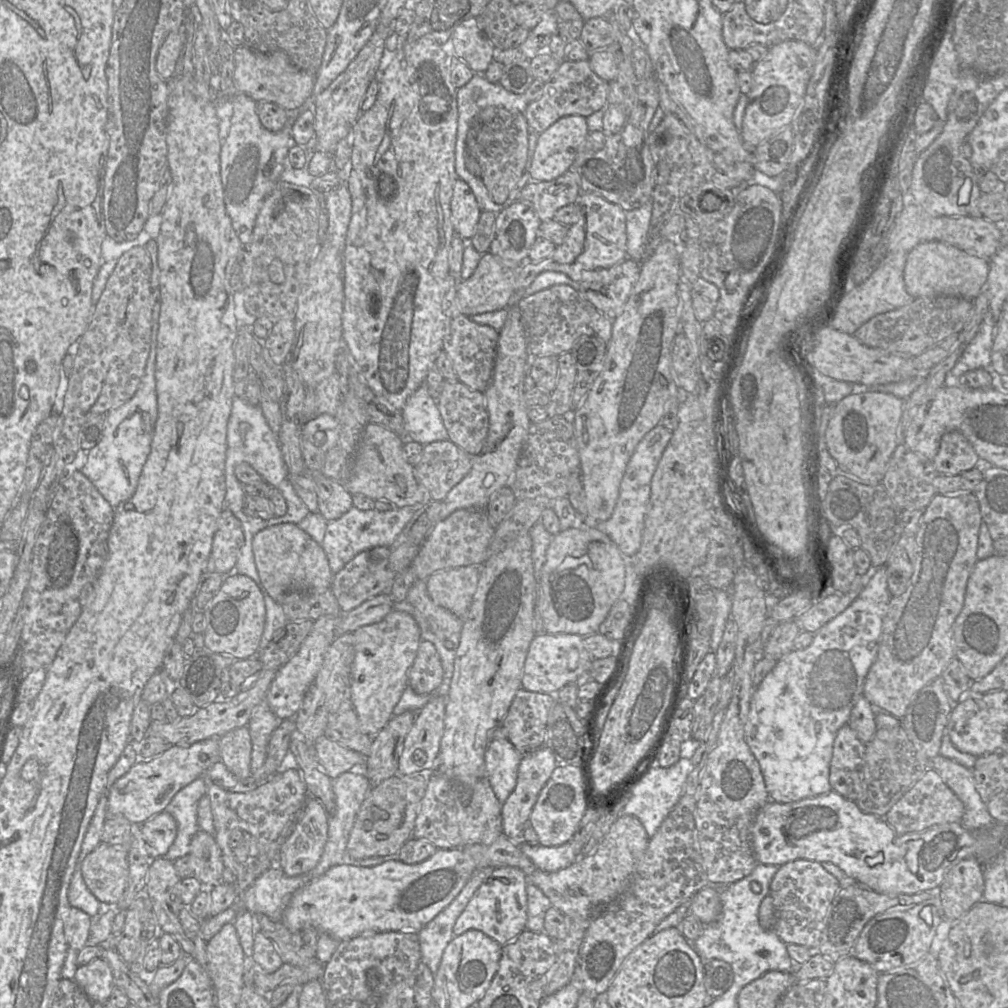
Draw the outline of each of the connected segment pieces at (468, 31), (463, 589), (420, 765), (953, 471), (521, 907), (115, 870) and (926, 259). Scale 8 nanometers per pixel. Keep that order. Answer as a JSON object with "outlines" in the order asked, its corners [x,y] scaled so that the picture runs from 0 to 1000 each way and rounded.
{"outlines":[[[[472,18],[464,19],[453,26],[439,45],[444,56],[454,57],[471,72],[482,70],[492,51],[478,34]]],[[[477,561],[436,565],[423,574],[429,596],[456,613],[461,613],[473,584]]],[[[432,690],[417,705],[404,728],[395,755],[395,768],[433,764],[442,704],[440,690]]],[[[943,428],[935,433],[925,459],[932,470],[949,471],[967,464],[970,455],[958,434],[950,428]]],[[[508,859],[493,860],[469,887],[449,920],[450,929],[464,923],[474,923],[491,933],[497,938],[511,933],[520,923],[523,915],[523,871],[520,865]]],[[[100,835],[84,850],[81,867],[87,882],[104,900],[116,899],[127,876],[126,840]]],[[[920,239],[908,244],[901,250],[897,266],[899,289],[907,296],[937,293],[965,299],[977,286],[980,273],[979,257],[934,239]]]]}

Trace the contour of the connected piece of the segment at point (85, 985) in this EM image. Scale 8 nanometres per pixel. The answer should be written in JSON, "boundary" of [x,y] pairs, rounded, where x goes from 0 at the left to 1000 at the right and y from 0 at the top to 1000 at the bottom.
{"boundary":[[[100,949],[77,958],[73,973],[91,994],[104,994],[114,979],[108,956]]]}

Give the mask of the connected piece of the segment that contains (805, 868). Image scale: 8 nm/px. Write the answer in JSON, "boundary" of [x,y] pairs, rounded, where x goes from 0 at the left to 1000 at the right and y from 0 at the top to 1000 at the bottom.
{"boundary":[[[792,852],[775,858],[766,872],[762,887],[768,899],[767,925],[780,937],[811,943],[822,900],[833,881],[831,873],[813,855]]]}

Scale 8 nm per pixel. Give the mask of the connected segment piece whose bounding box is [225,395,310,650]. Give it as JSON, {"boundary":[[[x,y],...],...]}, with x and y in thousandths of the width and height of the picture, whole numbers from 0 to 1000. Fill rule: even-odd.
{"boundary":[[[232,393],[230,398],[229,411],[225,422],[225,448],[223,458],[223,504],[227,505],[239,518],[242,528],[242,540],[237,548],[235,558],[233,561],[233,567],[248,572],[259,585],[264,603],[264,614],[262,626],[259,632],[257,645],[261,645],[270,635],[274,625],[281,623],[286,617],[280,601],[271,595],[263,585],[259,578],[253,554],[251,550],[250,538],[255,529],[261,525],[279,520],[279,519],[298,519],[306,510],[307,505],[302,498],[294,490],[289,478],[285,475],[286,467],[283,463],[275,432],[270,428],[267,423],[260,407],[257,403],[248,401],[243,396]],[[236,460],[248,460],[270,483],[275,483],[279,488],[285,499],[285,508],[280,513],[272,513],[267,516],[260,516],[247,512],[243,507],[243,493],[244,489],[241,480],[235,475],[233,464]]]}

